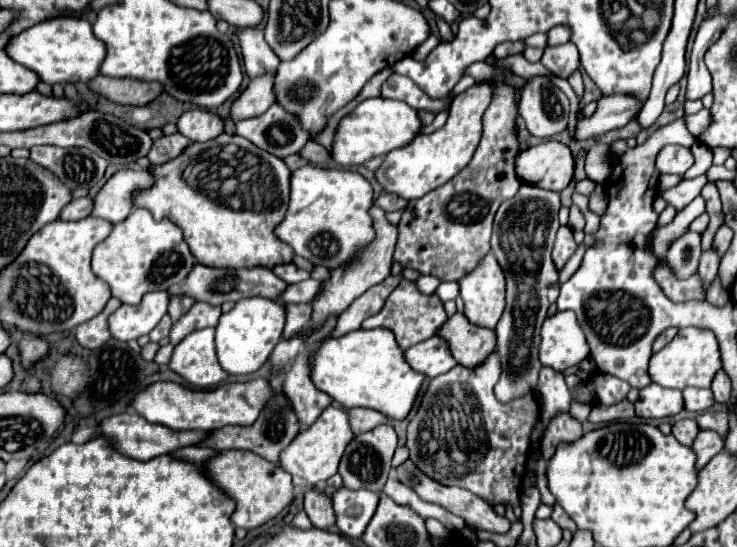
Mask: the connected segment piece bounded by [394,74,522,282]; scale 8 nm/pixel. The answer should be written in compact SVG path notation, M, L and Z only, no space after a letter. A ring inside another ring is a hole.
M504 74L496 76L492 84L494 84L492 102L482 116L484 132L472 162L456 178L452 178L448 186L440 186L440 190L432 190L432 194L426 194L416 202L410 202L408 208L402 212L402 218L398 222L398 242L394 250L394 260L400 262L402 268L414 268L416 272L430 274L442 282L460 280L468 272L472 272L480 264L480 260L492 250L490 234L492 234L494 214L498 206L504 200L514 198L522 186L522 180L516 174L516 156L520 154L520 140L518 140L518 126L516 126L516 118L518 118L516 88L506 84Z

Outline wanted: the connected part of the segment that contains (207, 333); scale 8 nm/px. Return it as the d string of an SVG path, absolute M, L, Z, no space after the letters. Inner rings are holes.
M204 328L188 334L172 354L168 364L186 382L198 388L218 386L228 378L228 372L218 364L214 346L214 328Z

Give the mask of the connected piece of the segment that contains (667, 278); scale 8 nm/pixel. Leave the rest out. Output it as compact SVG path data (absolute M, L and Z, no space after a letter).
M660 262L660 266L656 268L656 280L660 282L660 286L668 294L668 298L674 298L674 302L704 298L704 292L700 290L698 274L694 274L692 278L688 278L684 282L678 282L678 278L672 278L672 274L668 274L668 268L664 266L664 262Z

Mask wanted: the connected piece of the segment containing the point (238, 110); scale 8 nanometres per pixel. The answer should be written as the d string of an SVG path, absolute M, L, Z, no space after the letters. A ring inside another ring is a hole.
M268 74L268 78L254 78L250 80L248 88L232 102L230 106L230 118L234 122L246 120L246 118L254 118L264 114L274 102L274 76Z

